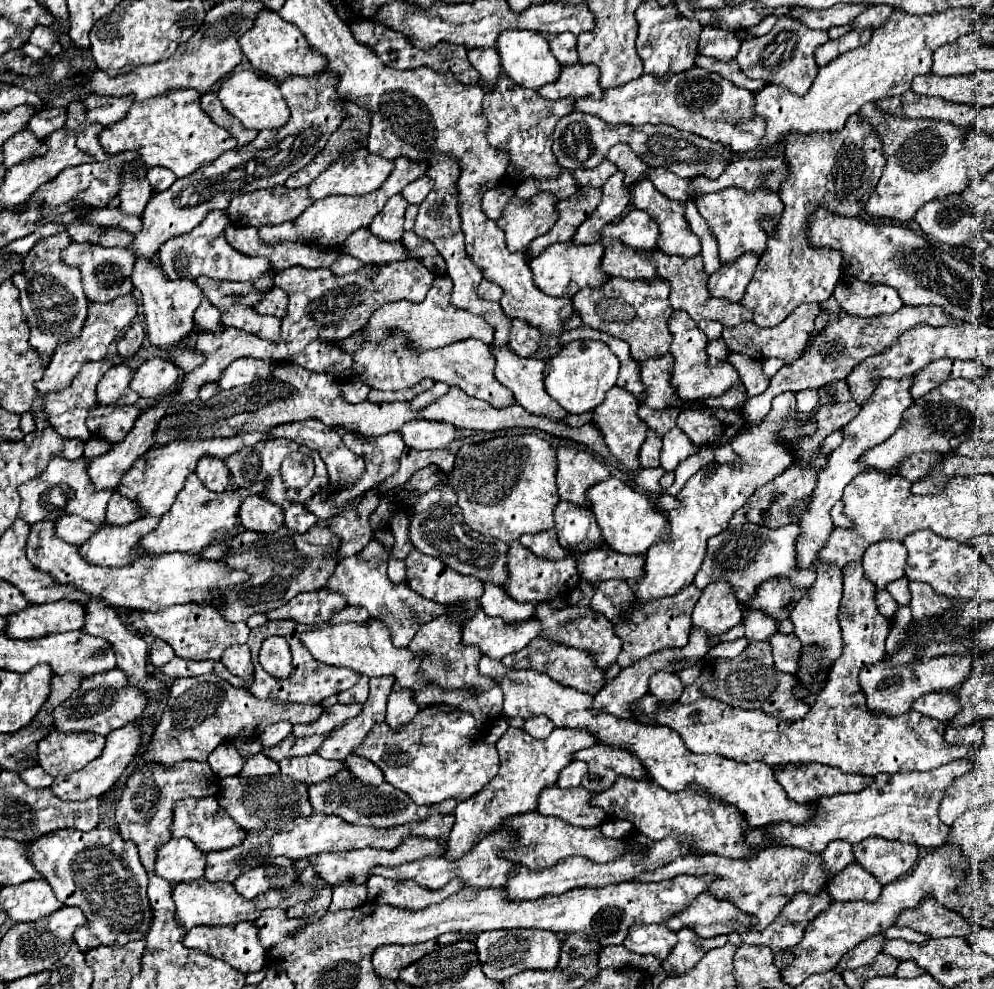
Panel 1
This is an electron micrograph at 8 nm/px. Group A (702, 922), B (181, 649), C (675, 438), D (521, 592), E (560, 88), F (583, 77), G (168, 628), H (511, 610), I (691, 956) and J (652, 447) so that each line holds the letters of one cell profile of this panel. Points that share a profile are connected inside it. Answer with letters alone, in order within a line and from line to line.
A
B G
C
D
E F
H
I
J

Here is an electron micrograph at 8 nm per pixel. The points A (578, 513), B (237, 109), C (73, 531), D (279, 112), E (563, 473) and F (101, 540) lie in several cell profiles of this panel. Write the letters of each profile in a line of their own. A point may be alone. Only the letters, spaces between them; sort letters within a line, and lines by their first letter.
A
B D
C
E
F

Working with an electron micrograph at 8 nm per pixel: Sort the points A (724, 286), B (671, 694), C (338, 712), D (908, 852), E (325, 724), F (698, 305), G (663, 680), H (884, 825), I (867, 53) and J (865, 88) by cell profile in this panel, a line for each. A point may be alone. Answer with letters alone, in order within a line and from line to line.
A
B G
C E
D
F
H
I J

